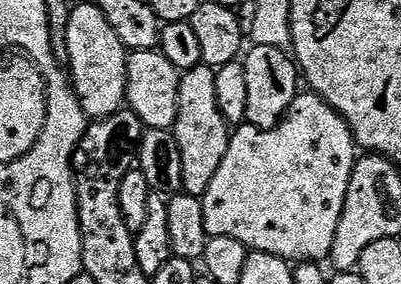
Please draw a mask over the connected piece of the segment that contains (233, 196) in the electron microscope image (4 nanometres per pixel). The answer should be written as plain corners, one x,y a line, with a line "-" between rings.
315,93
307,94
297,94
296,100
292,102
288,112
284,114
284,119
274,129
263,131
257,127
240,125
231,132
226,157
222,157
222,165
218,165
218,173
214,173
214,181
210,181
210,189
206,189
202,200
208,236
234,237
234,241
242,241
242,245
249,251
270,253
278,256
279,259
287,259
296,265
320,263
331,256
334,233
338,233
338,221
342,217
342,205
346,205
346,189
350,185
352,170
358,158
358,144
356,138
352,136
351,129
348,128
348,122
322,96

